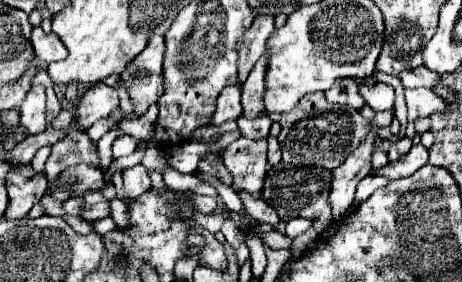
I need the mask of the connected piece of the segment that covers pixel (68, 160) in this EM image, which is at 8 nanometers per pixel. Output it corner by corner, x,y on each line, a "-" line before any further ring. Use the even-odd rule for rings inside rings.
73,130
51,146
51,156
45,164
47,180
53,182
61,170
65,170
67,166
73,166
77,162
99,164
99,154
85,132

